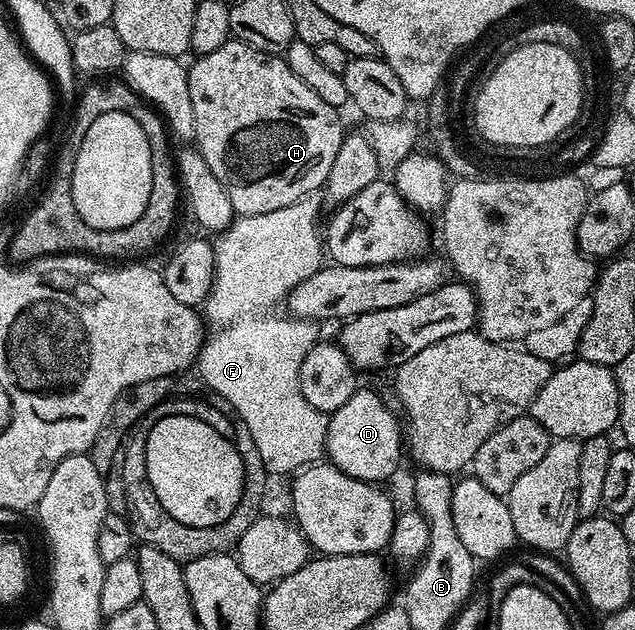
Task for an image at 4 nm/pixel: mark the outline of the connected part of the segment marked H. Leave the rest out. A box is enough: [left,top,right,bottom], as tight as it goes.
[188,41,343,216]

